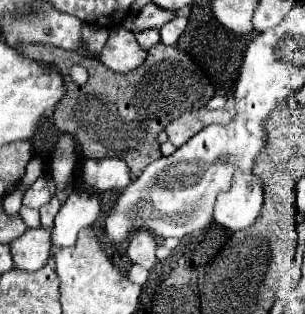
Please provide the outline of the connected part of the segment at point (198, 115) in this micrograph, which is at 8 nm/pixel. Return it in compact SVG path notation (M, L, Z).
M197 109L197 111L185 111L179 119L171 121L167 125L167 135L169 135L169 141L175 145L175 147L181 147L183 143L187 143L193 135L197 135L203 127L211 125L211 123L219 123L219 125L227 125L231 121L229 117L229 111L227 109L217 109L217 111L211 111L211 109Z

